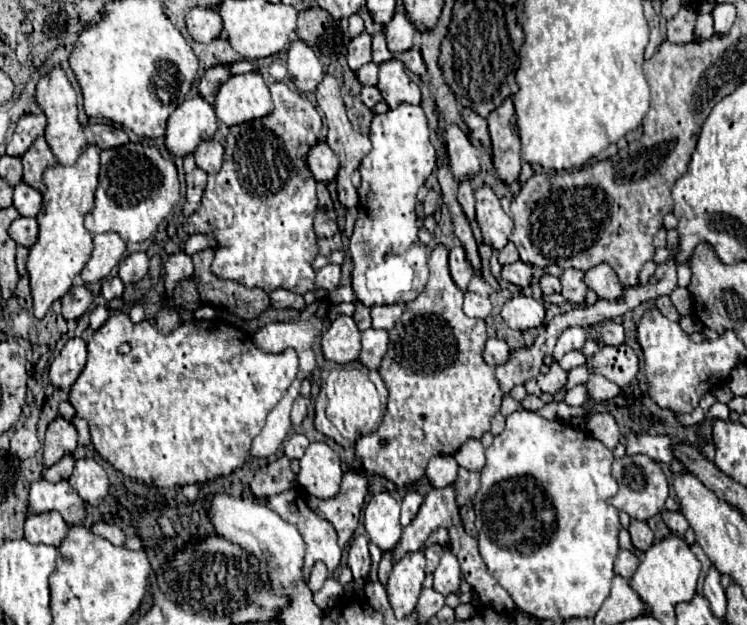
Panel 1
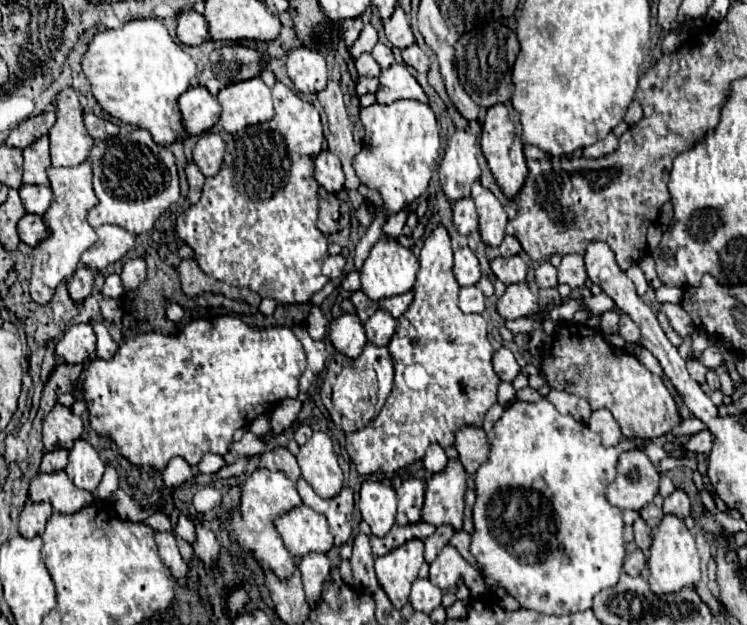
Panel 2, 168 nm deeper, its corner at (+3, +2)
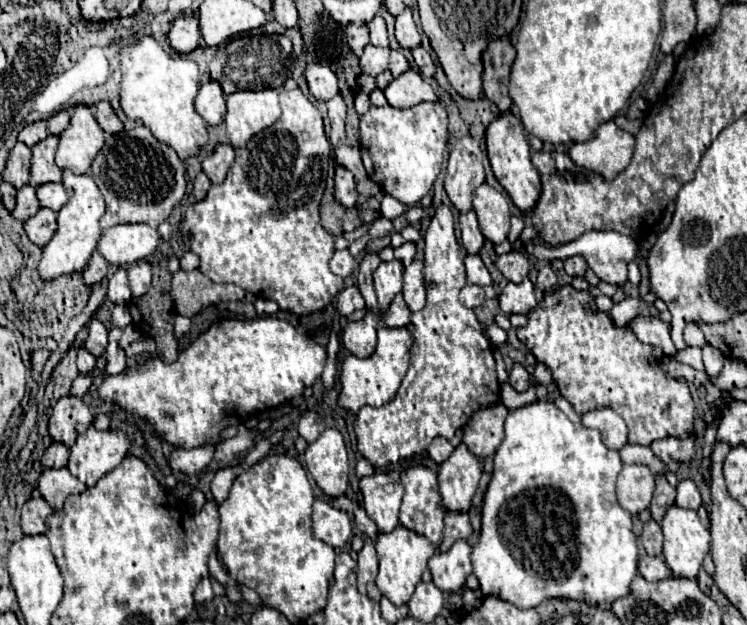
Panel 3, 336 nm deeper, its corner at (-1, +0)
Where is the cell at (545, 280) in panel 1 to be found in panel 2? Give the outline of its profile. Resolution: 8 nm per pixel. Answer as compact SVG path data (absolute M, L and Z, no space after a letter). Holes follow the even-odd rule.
M542 262L540 266L536 266L536 284L538 284L538 288L554 288L554 286L558 286L556 268L550 262Z

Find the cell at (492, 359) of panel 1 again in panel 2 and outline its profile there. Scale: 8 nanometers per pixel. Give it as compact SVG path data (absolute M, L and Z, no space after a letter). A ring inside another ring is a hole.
M504 346L494 352L494 356L492 356L492 366L494 366L496 374L498 374L504 382L512 382L512 380L518 376L518 372L520 372L520 366L518 366L514 354L512 354L508 348L504 348Z

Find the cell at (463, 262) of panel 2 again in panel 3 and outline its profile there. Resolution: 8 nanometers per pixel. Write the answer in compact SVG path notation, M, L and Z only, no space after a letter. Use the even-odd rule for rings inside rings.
M478 254L474 256L466 256L464 258L464 264L466 264L466 278L468 278L468 284L478 284L478 286L490 286L492 284L492 276L488 272L488 268L484 266L482 258Z

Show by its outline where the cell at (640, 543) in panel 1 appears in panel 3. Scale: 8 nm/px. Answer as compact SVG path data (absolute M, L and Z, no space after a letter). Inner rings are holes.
M654 520L646 522L640 540L642 540L642 544L644 544L644 548L646 548L646 552L650 556L660 556L662 554L662 540L664 540L664 536L662 536L662 530L660 530L658 522L654 522Z

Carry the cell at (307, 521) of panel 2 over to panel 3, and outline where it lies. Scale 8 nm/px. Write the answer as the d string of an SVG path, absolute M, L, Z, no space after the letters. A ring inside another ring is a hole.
M326 500L314 502L312 512L314 536L334 548L344 548L352 538L352 522L344 510L332 508Z

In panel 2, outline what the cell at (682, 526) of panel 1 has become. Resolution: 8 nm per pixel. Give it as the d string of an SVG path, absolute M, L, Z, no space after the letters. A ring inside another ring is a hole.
M676 490L668 498L664 498L664 514L676 514L680 520L690 516L690 500L686 492Z

